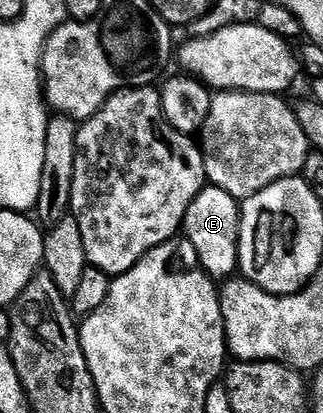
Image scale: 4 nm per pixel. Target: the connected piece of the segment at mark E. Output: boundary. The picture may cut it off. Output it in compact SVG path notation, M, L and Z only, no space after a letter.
M207 184L205 189L192 199L192 203L186 212L184 237L190 240L194 253L198 256L201 272L207 277L215 279L230 279L239 272L238 267L238 236L240 235L240 223L242 211L239 198L228 195L220 187Z

